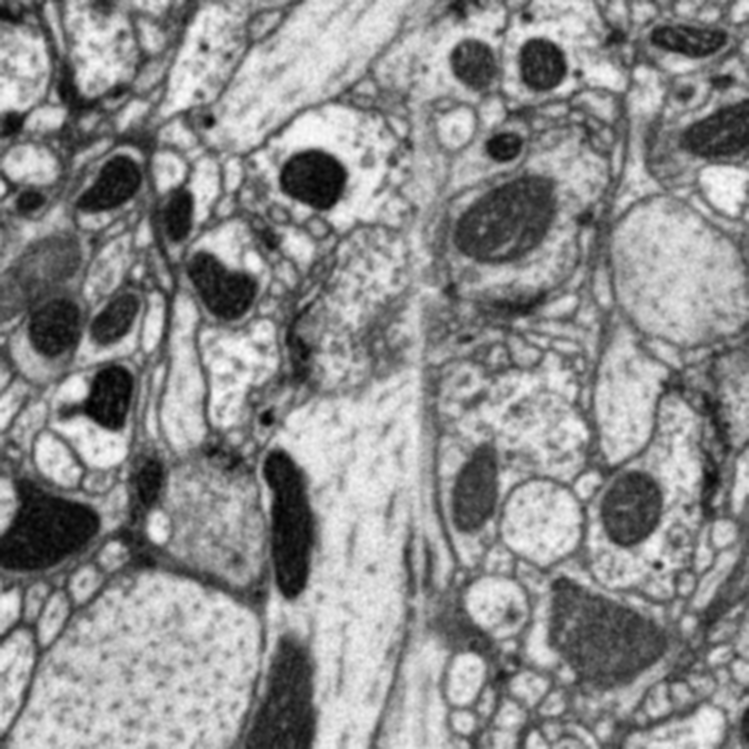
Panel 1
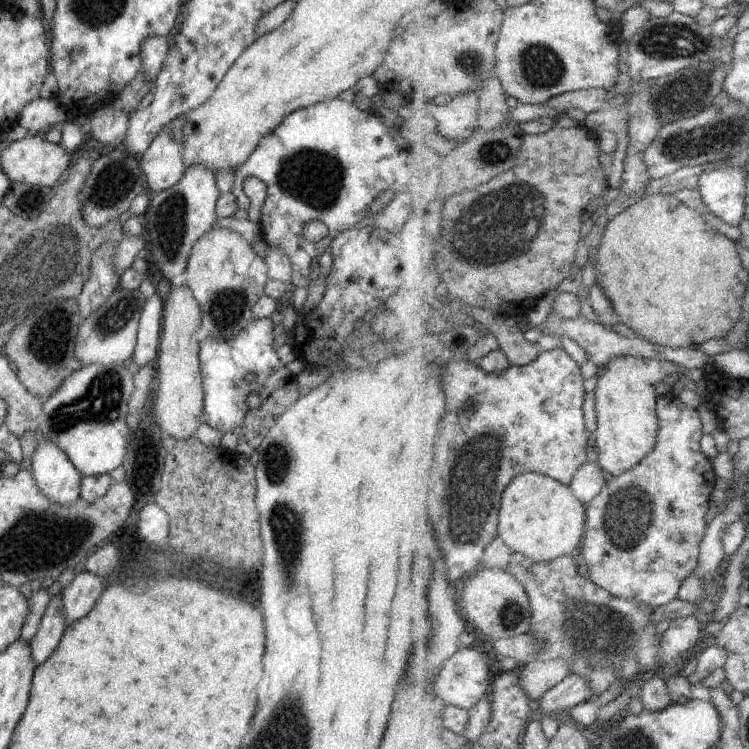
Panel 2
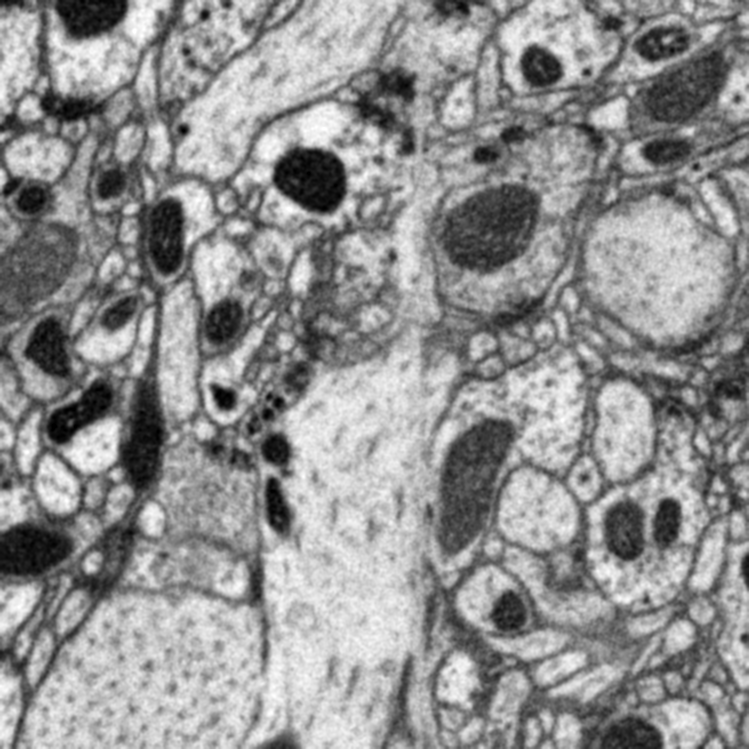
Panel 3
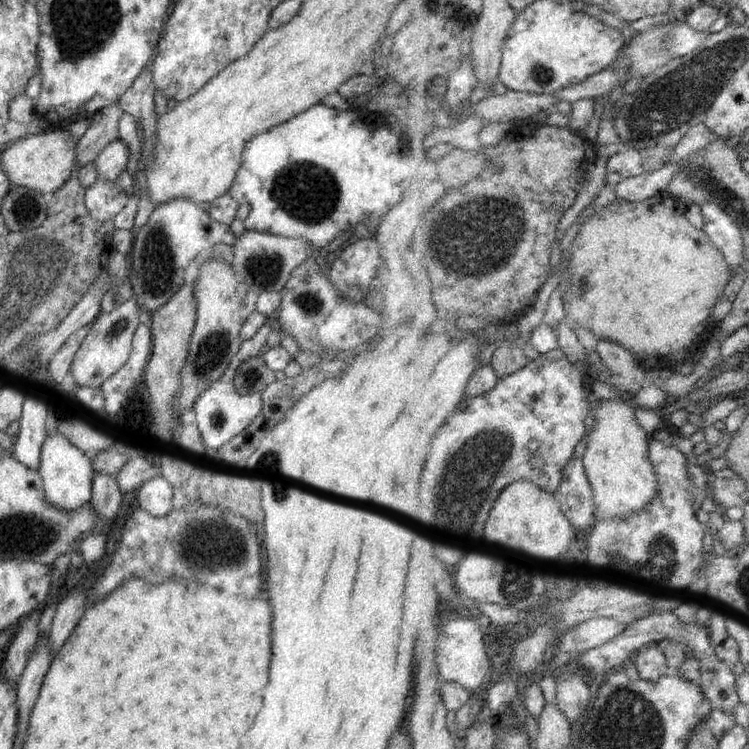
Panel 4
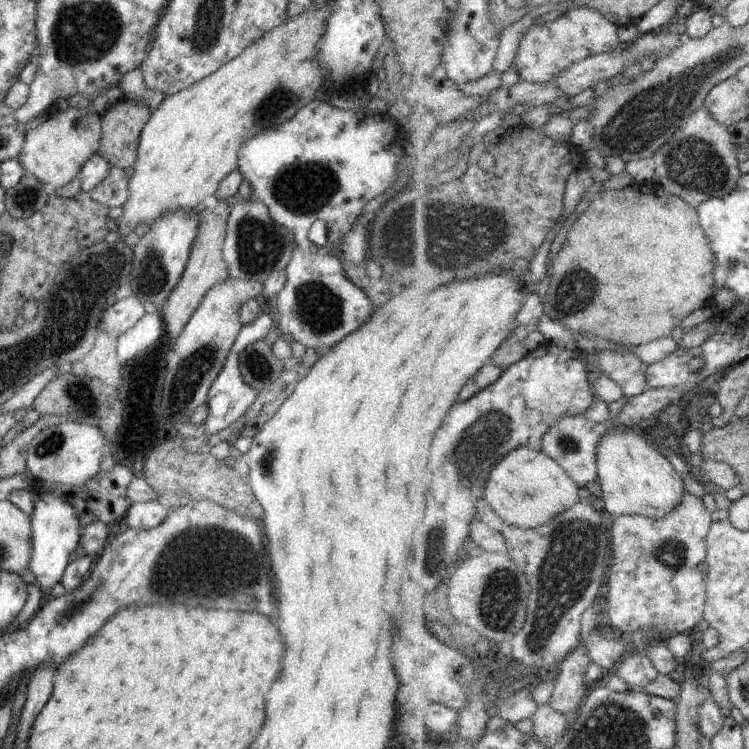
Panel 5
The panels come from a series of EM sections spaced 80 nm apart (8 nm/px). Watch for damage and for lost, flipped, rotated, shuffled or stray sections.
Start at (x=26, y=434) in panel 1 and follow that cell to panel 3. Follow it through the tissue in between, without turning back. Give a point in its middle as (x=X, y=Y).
(x=6, y=393)

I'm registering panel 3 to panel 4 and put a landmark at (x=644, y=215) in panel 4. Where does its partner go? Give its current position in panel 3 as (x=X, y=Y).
(x=647, y=208)

